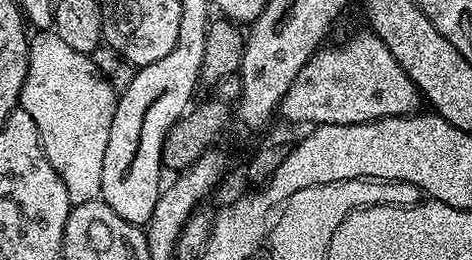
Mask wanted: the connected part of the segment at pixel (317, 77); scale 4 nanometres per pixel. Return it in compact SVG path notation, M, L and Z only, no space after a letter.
M364 33L353 34L338 46L326 45L312 54L291 88L287 88L279 107L280 117L318 126L350 126L418 113L417 105L422 104L423 97L416 83L391 56L378 34Z

